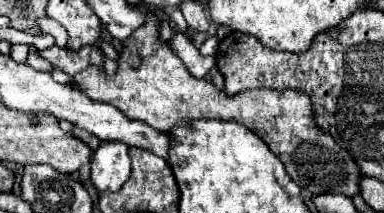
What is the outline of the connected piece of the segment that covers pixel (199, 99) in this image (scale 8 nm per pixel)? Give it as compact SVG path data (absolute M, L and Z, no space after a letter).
M146 16L146 22L122 42L116 74L106 74L102 66L88 66L72 76L72 80L74 84L70 86L84 92L88 98L112 104L130 120L140 120L160 132L168 132L174 124L188 124L196 118L234 120L260 134L302 190L310 194L358 194L360 170L328 134L318 132L312 118L312 104L306 94L290 88L280 92L258 88L228 96L212 82L198 80L188 72L172 46L160 40L160 20L156 16Z

